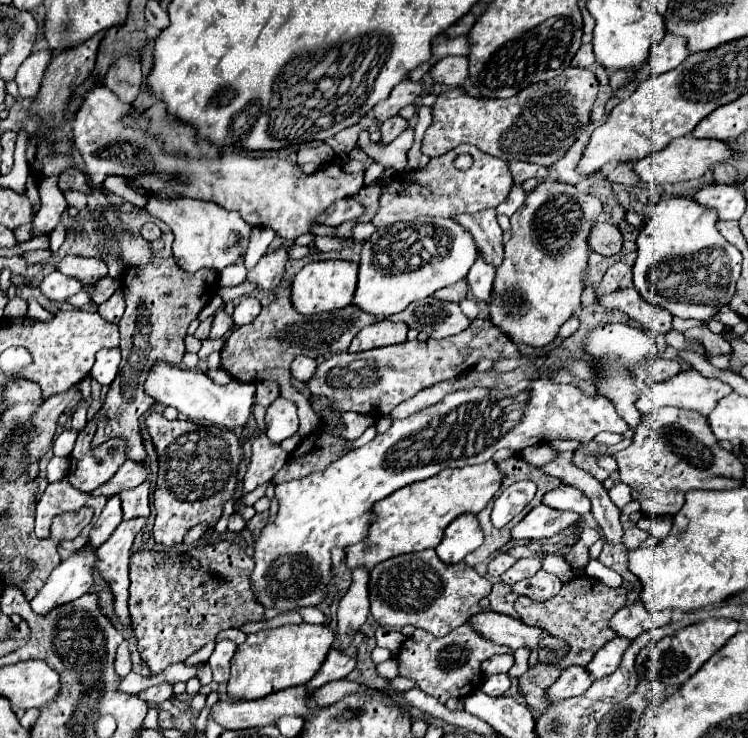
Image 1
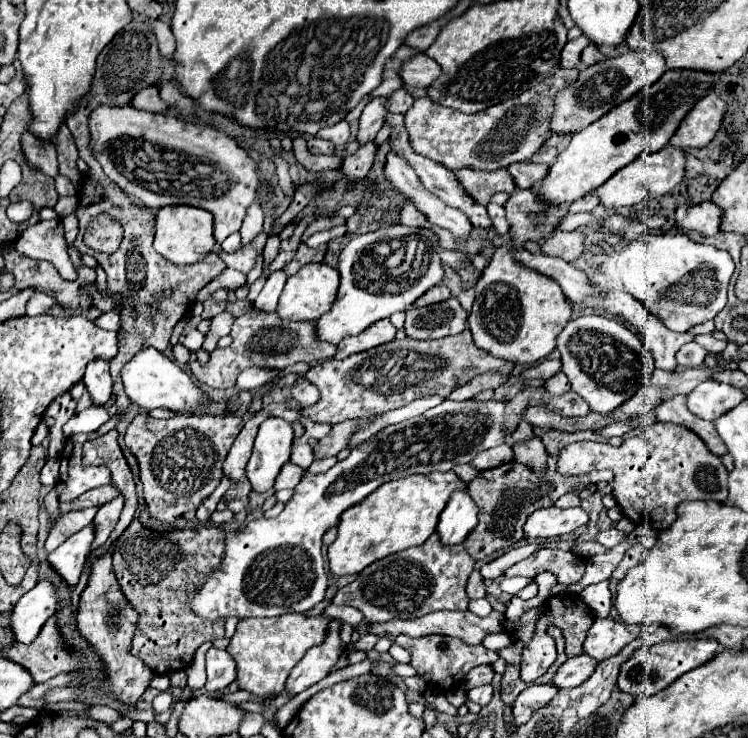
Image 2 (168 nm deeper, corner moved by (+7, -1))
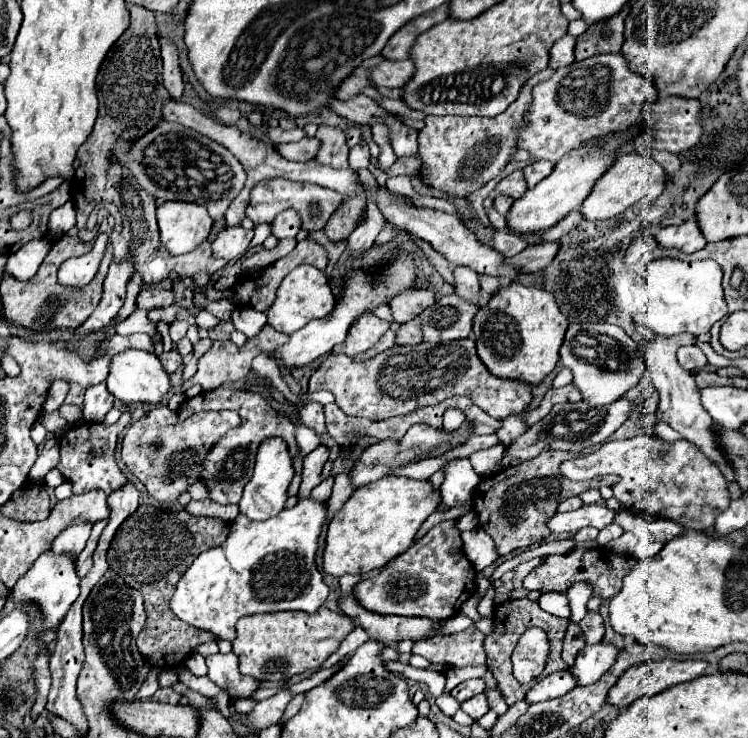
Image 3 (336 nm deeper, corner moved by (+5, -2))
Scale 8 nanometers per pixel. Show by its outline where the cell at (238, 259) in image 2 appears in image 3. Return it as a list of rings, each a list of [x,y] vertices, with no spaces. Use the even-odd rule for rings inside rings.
[[[225,227],[213,239],[213,255],[223,257],[227,261],[235,261],[249,247],[251,239],[253,239],[253,231],[239,229],[239,227]]]

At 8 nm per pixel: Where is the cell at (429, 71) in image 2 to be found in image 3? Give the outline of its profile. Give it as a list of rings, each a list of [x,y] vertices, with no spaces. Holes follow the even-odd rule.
[[[381,61],[377,67],[371,69],[369,81],[375,87],[403,87],[405,81],[409,81],[409,77],[413,75],[413,61]]]

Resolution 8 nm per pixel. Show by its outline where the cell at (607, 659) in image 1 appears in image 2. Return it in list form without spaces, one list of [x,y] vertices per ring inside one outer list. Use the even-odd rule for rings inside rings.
[[[579,654],[569,658],[555,674],[555,678],[551,680],[557,688],[575,688],[579,684],[583,684],[585,680],[589,680],[589,676],[597,670],[597,664],[589,654]]]

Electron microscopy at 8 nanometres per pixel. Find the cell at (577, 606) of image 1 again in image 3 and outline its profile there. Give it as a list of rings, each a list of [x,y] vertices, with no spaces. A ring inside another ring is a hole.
[[[571,623],[569,625],[569,635],[565,635],[563,639],[563,657],[565,657],[565,663],[571,665],[575,663],[575,657],[577,653],[585,647],[585,639],[583,639],[583,631],[579,631],[579,625]]]

